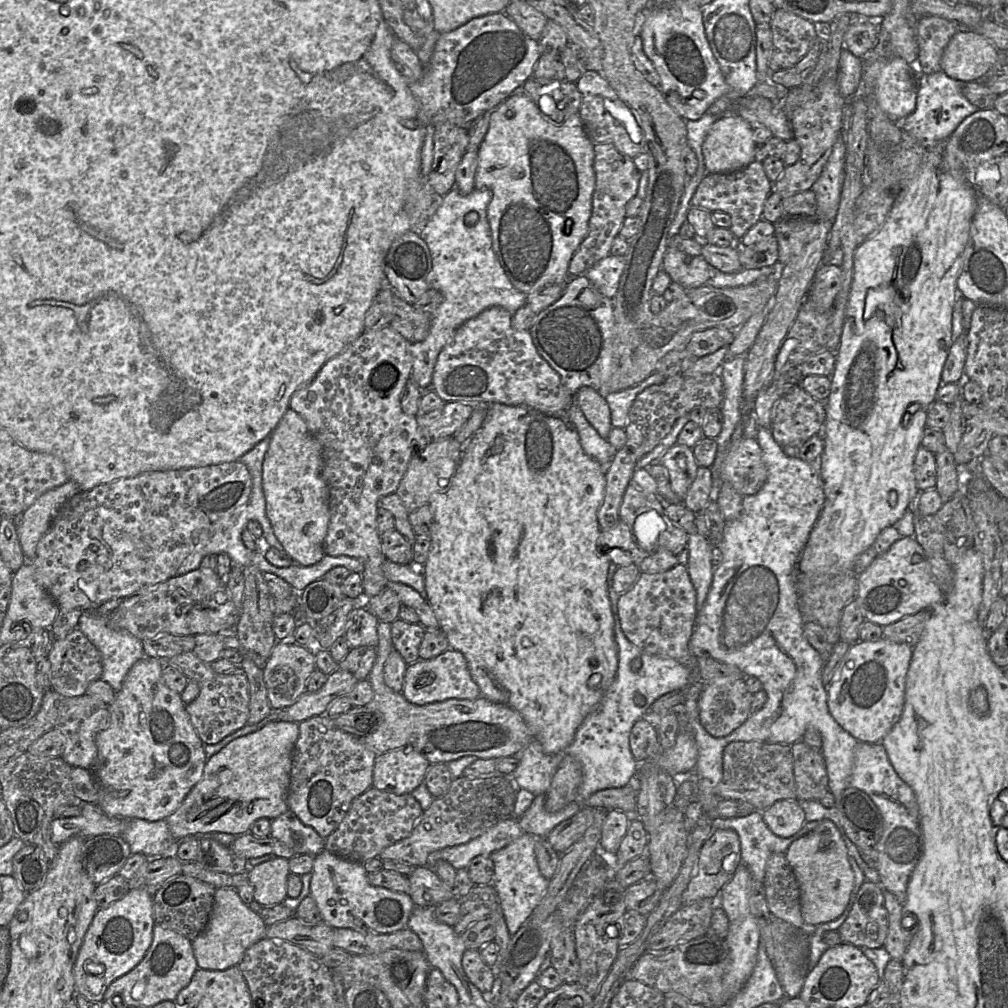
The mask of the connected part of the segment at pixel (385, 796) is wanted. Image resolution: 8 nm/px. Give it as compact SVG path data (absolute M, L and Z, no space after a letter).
M370 787L352 801L349 810L337 829L325 838L325 849L341 858L364 863L379 857L386 847L408 837L422 814L423 809L411 794L395 795Z

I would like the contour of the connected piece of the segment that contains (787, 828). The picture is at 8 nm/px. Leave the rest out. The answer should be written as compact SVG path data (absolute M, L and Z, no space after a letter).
M780 800L762 812L769 830L778 837L789 838L805 824L805 814L797 800Z

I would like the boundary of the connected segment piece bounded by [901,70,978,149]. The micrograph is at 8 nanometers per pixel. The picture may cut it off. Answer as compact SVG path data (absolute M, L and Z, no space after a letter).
M942 70L932 74L919 74L915 110L901 122L901 129L923 148L945 143L952 132L978 108L962 93L963 82L949 78Z

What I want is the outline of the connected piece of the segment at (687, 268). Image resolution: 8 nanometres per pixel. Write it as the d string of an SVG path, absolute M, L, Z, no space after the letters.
M674 249L667 250L662 270L686 290L705 285L715 271L702 255L691 256Z

